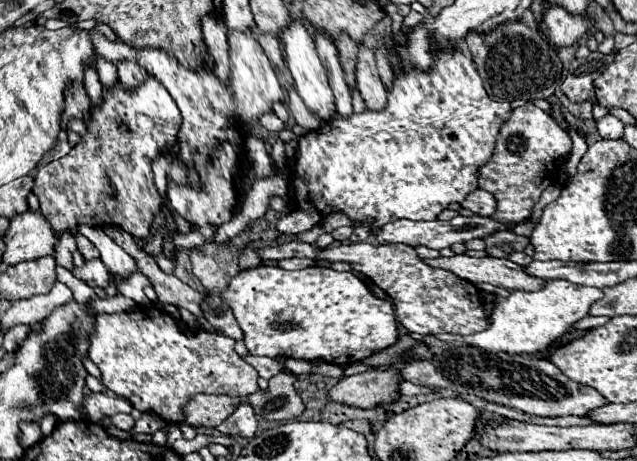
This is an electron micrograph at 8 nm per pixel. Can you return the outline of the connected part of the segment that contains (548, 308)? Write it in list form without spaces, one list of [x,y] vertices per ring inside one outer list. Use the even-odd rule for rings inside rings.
[[[549,280],[545,288],[537,292],[513,290],[505,300],[499,300],[493,314],[491,324],[485,332],[475,332],[469,336],[461,336],[457,340],[475,346],[485,352],[505,352],[505,354],[539,354],[545,352],[553,342],[557,342],[571,324],[585,318],[593,302],[603,296],[603,290],[579,286],[567,280]]]

